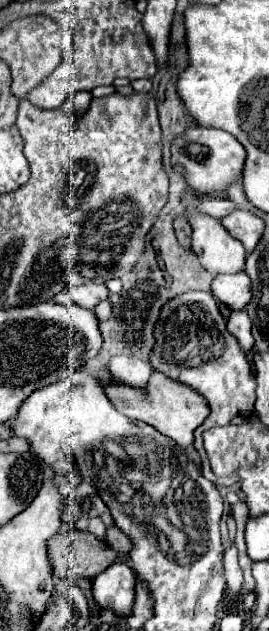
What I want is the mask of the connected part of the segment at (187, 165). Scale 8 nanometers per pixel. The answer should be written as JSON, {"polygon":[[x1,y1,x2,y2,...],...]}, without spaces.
{"polygon":[[189,126,185,132,177,134,171,144,171,164,173,168,187,180,187,184,197,194,221,192,231,184,231,180,239,180,243,174,245,150,237,142,237,138,225,130,205,128,205,126]]}

